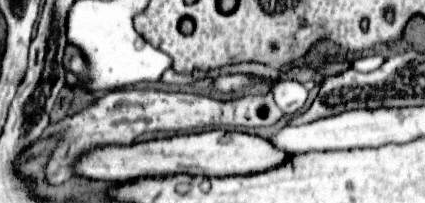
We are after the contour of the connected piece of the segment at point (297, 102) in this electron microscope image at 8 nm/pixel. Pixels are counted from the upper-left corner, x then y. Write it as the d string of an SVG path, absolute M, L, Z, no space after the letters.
M292 80L274 82L272 92L274 92L274 100L276 100L278 108L288 116L300 112L306 102L306 96L308 96L308 90L300 82L292 82Z

